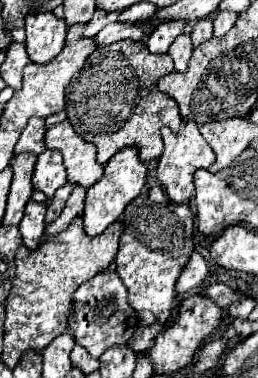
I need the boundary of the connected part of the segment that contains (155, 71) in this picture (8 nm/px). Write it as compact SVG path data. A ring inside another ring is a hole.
M116 41L96 49L86 65L72 77L66 87L66 113L76 133L94 143L98 149L98 163L106 163L124 147L138 147L142 161L152 161L162 155L160 129L168 125L180 131L182 119L172 97L158 91L156 83L162 75L174 71L168 53L150 53L142 41Z

